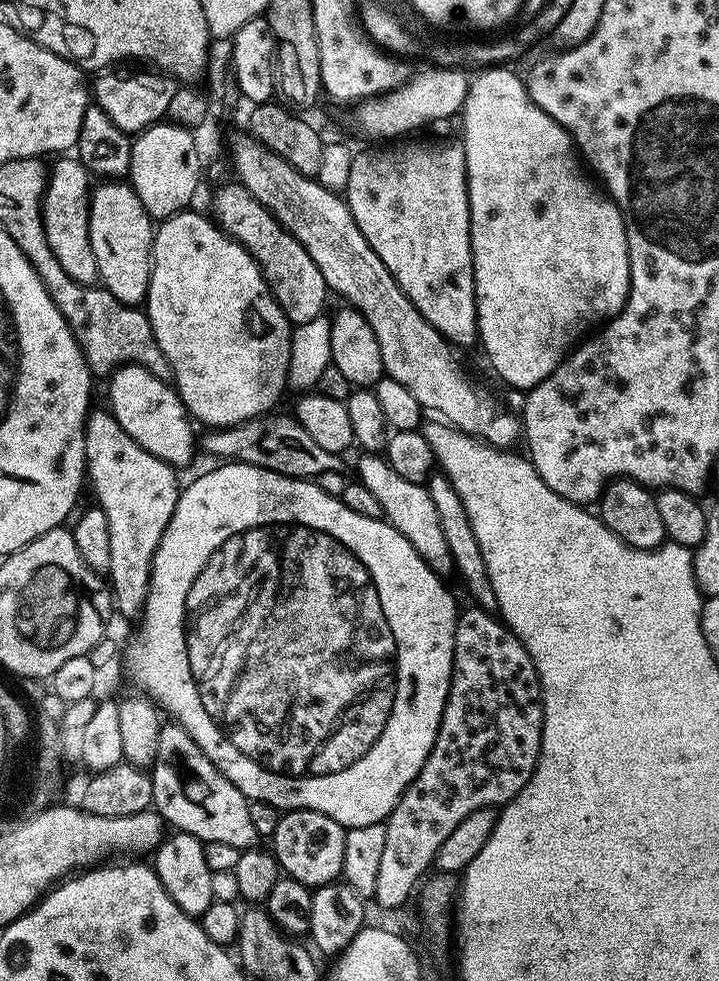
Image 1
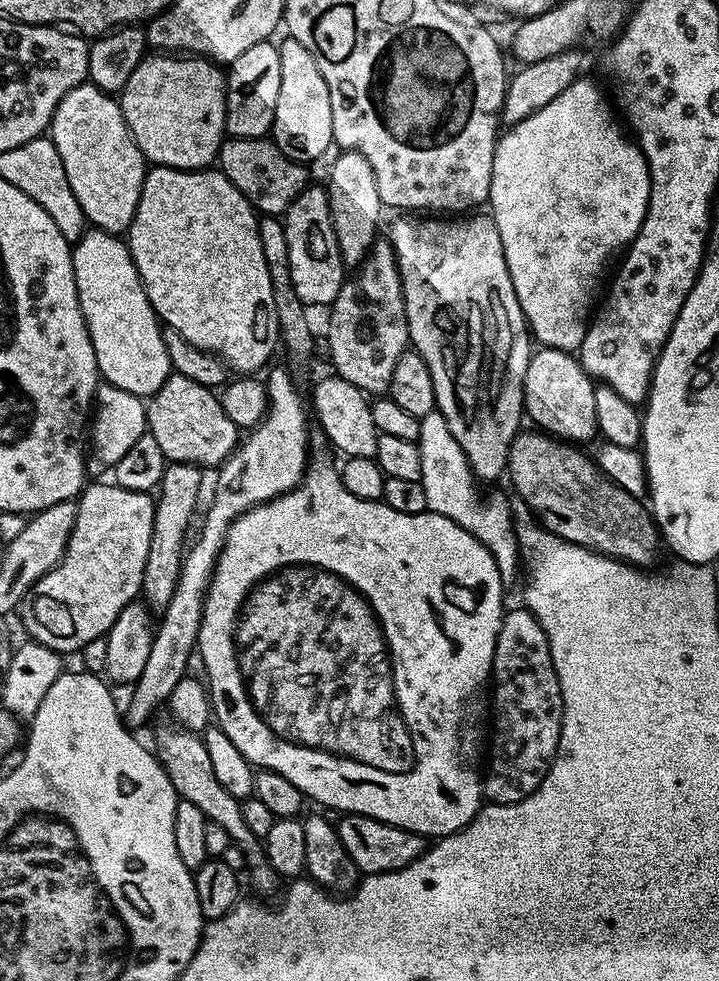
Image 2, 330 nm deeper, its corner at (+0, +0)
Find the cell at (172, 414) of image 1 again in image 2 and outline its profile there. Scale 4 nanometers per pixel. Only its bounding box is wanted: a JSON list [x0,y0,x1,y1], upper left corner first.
[72,231,173,398]

